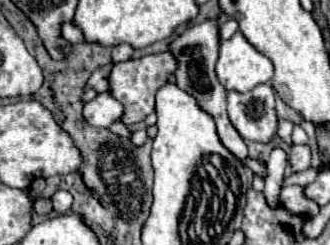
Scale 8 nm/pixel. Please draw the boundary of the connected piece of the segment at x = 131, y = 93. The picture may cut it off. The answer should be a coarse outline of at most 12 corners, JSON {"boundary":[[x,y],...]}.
{"boundary":[[170,52],[118,62],[110,90],[124,124],[154,112],[154,96],[176,70]]}

